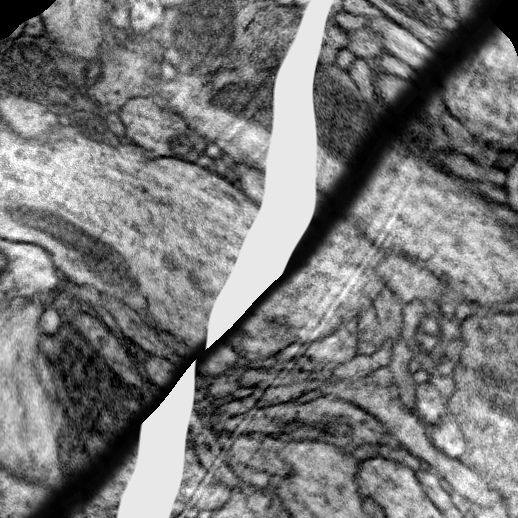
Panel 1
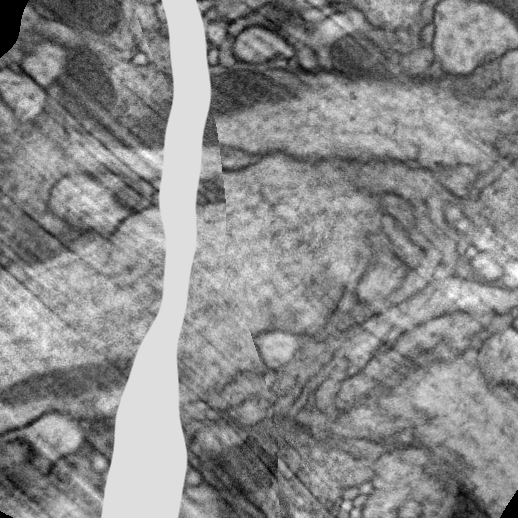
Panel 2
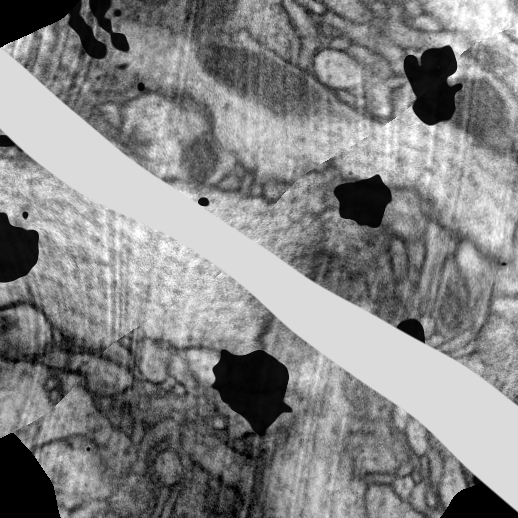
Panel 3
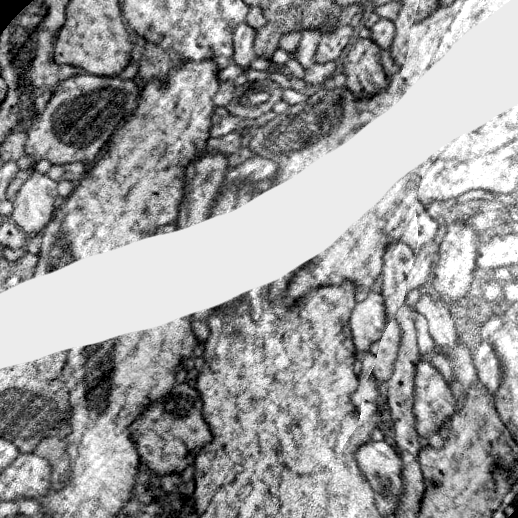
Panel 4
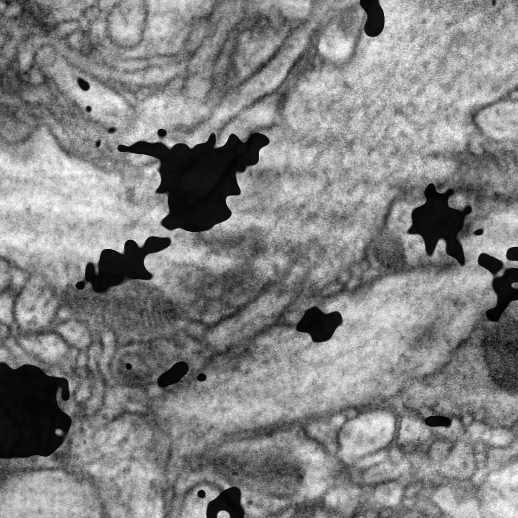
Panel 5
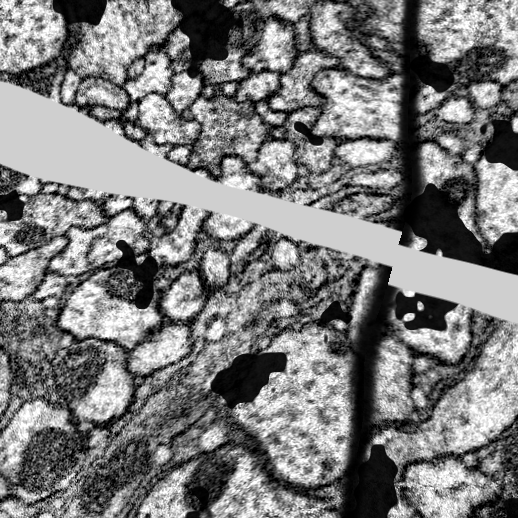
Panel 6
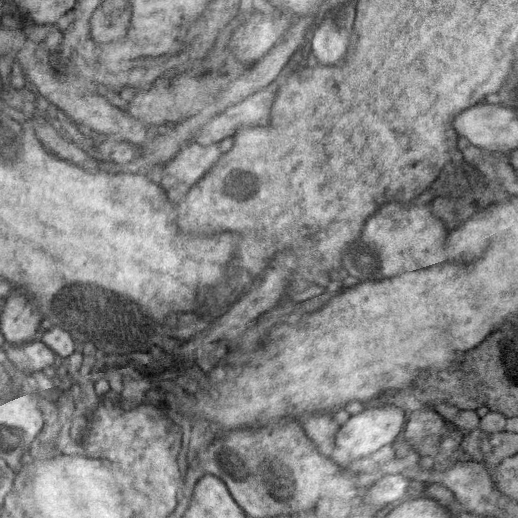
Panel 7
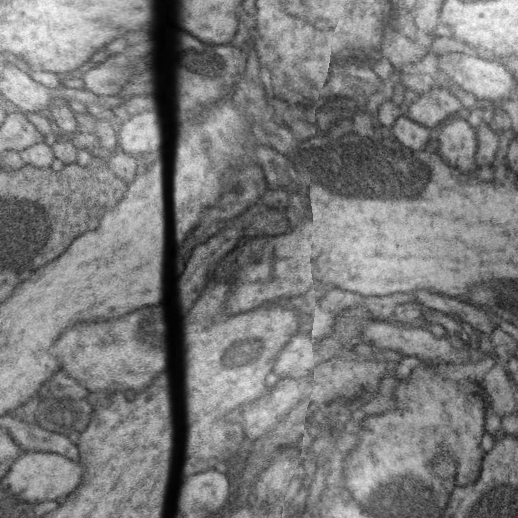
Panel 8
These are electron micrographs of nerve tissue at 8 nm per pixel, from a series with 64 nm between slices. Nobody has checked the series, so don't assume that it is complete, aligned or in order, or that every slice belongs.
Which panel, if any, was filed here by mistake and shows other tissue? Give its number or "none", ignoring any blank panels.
6

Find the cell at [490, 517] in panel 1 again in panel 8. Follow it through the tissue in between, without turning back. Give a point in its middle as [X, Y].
[487, 79]

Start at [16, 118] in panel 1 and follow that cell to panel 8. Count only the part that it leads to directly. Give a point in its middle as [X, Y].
[38, 477]

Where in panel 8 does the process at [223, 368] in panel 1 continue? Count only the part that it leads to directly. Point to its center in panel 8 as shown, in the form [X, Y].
[295, 359]

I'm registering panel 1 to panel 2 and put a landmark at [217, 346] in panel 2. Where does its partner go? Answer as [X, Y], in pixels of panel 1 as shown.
[158, 292]

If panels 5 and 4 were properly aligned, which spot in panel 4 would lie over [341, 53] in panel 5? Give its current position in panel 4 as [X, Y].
[362, 452]

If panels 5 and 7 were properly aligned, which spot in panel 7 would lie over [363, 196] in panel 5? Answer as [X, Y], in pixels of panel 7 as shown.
[337, 213]

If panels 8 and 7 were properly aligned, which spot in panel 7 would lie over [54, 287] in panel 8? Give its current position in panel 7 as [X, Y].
[490, 304]

